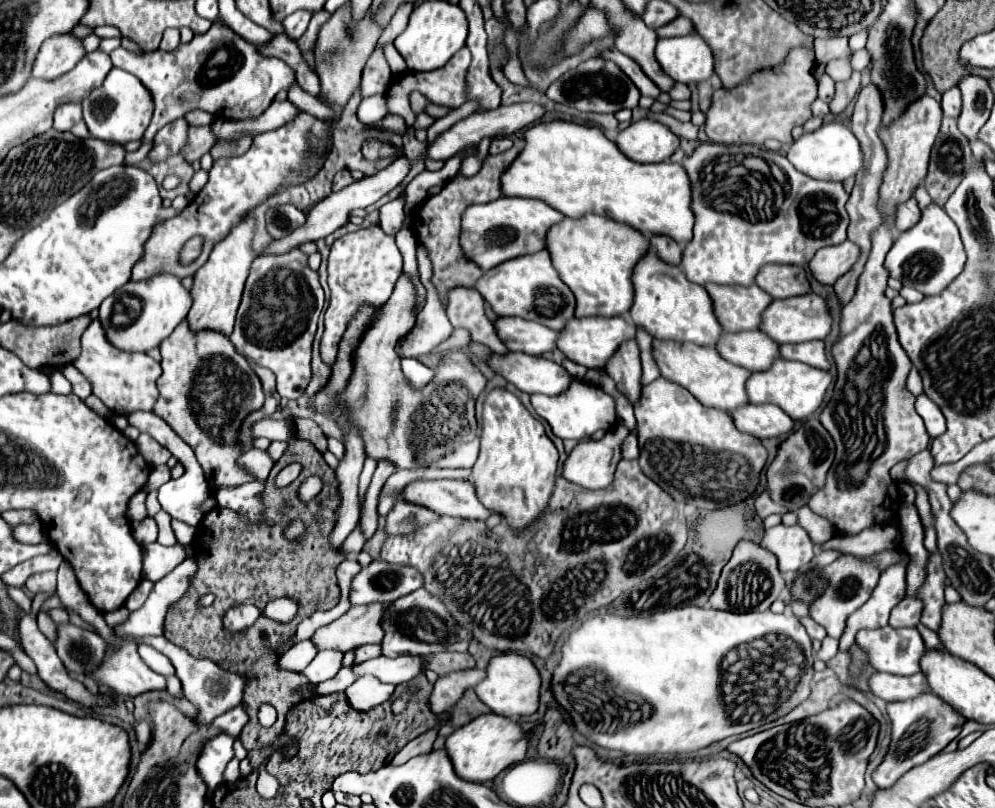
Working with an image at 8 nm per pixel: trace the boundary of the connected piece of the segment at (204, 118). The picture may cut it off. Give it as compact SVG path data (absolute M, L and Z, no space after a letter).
M190 110L184 118L186 118L186 122L188 122L190 126L206 126L206 124L210 124L210 122L214 120L214 116L210 116L210 114L204 112L204 110Z

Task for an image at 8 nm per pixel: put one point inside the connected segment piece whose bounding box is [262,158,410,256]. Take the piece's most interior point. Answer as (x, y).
(329, 214)

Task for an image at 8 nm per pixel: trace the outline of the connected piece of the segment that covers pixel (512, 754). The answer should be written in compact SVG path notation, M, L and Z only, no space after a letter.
M498 714L478 716L464 728L458 728L446 740L446 750L448 750L448 756L452 758L456 774L468 782L494 780L506 768L526 760L526 748L528 748L528 738L522 732L520 724Z

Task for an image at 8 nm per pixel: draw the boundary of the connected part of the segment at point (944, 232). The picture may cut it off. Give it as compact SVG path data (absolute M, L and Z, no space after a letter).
M932 204L926 210L922 210L922 220L914 228L898 236L884 264L890 278L900 280L904 286L916 288L926 296L936 296L962 272L964 262L966 262L966 252L956 224L940 206Z

